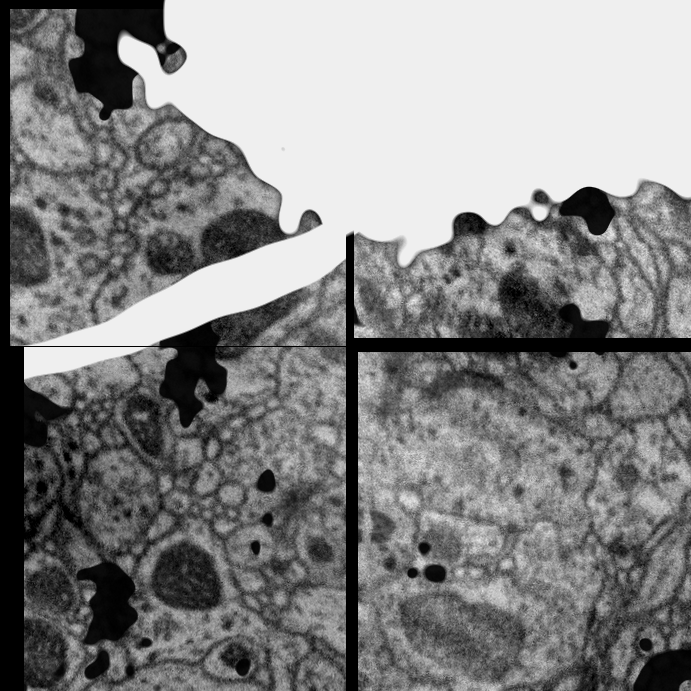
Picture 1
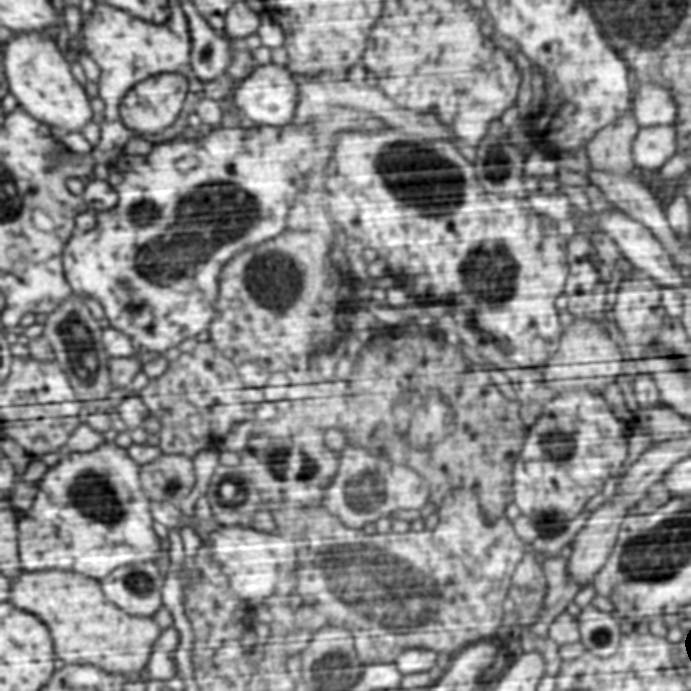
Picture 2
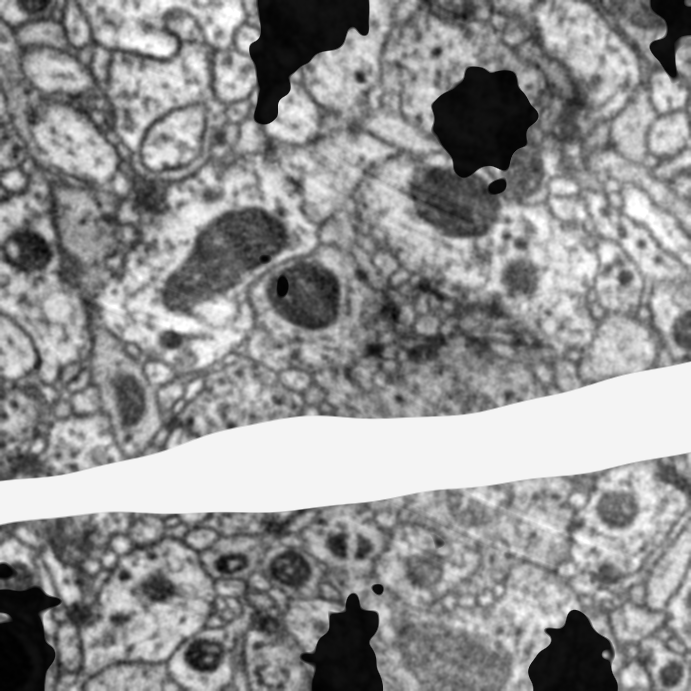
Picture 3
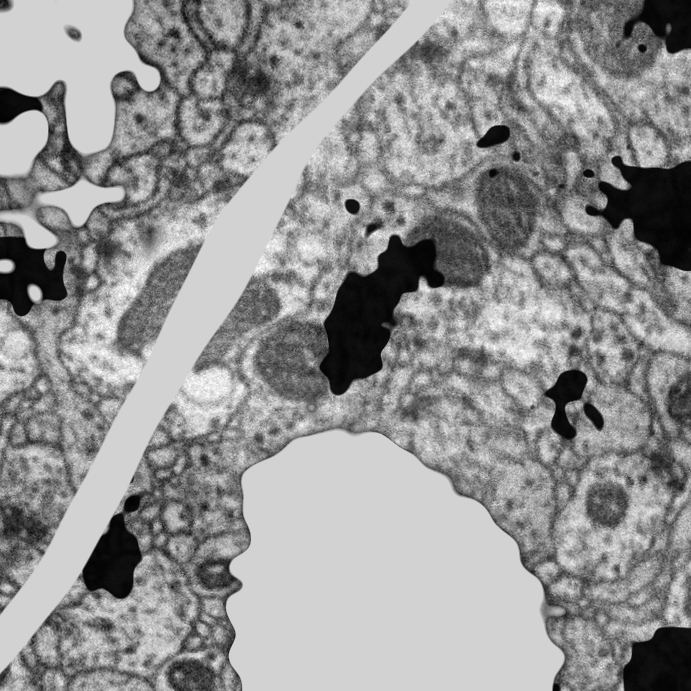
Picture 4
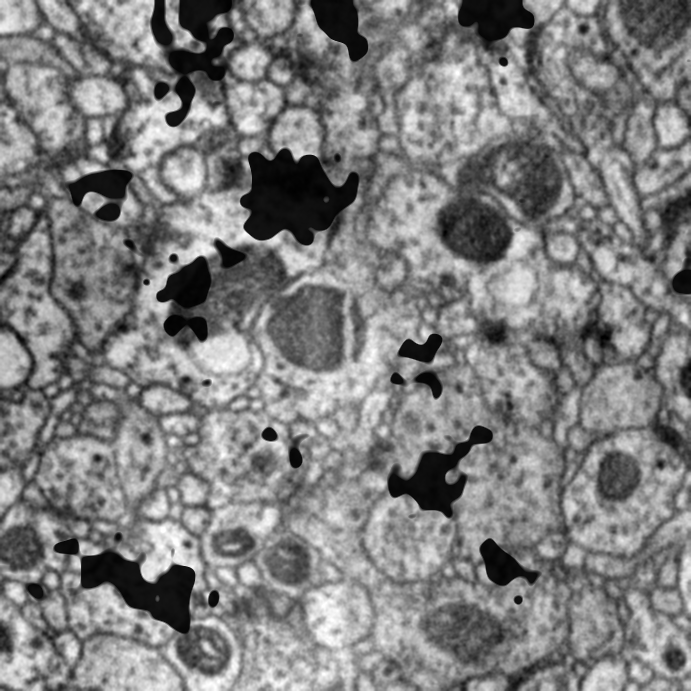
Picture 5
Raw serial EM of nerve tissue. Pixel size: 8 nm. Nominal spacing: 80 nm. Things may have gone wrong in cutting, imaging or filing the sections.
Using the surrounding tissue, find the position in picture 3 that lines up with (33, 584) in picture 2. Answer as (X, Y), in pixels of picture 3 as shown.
(102, 684)

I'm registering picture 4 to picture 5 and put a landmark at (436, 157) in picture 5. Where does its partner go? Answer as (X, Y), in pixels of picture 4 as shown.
(414, 182)

